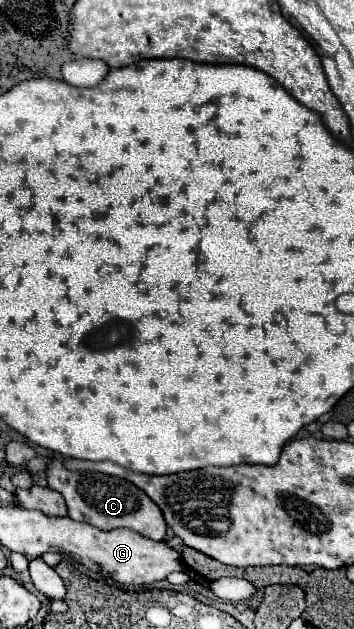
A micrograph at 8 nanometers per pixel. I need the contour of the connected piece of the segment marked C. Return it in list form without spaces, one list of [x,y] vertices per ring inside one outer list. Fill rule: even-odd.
[[[53,459],[47,467],[47,481],[51,489],[59,491],[65,497],[69,507],[69,517],[75,521],[89,523],[101,531],[127,527],[153,541],[163,541],[167,535],[167,523],[159,507],[147,497],[145,491],[141,491],[139,487],[135,487],[125,479],[95,473],[95,471],[83,471],[83,473],[69,471],[63,467],[59,459]]]

